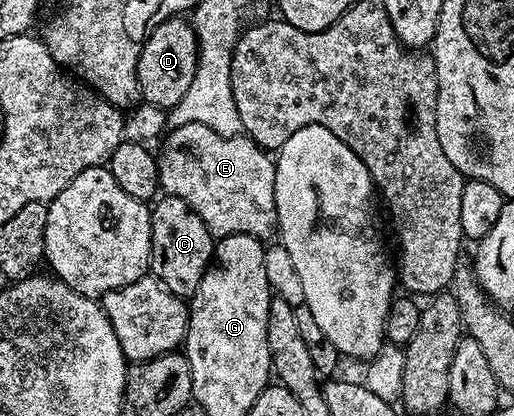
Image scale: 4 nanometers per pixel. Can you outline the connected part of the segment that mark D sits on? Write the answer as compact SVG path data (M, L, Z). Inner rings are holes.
M187 17L167 18L162 24L158 24L158 28L154 28L147 38L143 39L138 56L136 71L141 99L154 104L162 111L171 110L190 89L199 59L200 39Z

